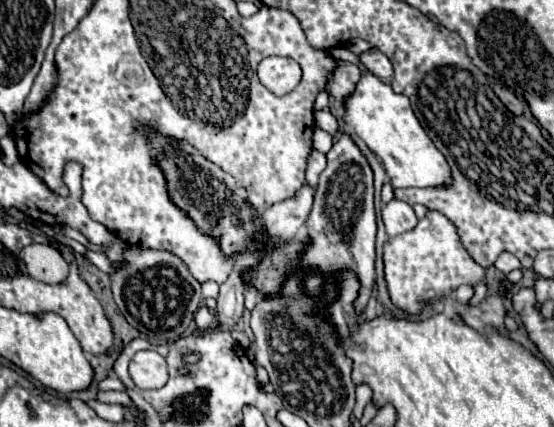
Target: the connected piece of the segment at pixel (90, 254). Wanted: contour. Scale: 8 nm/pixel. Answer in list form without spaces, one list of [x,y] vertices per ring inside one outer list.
[[[86,248],[86,258],[88,258],[96,268],[100,268],[102,272],[112,272],[112,264],[110,264],[110,260],[108,260],[102,252],[94,252],[94,250]]]

